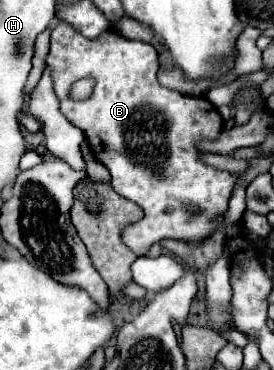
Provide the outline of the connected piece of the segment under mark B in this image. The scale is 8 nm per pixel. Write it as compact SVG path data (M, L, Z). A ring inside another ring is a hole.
M59 22L51 30L51 48L45 58L45 66L51 72L53 90L61 100L61 114L77 128L85 132L87 142L91 144L99 162L111 172L111 186L123 198L135 202L143 210L143 218L127 224L121 232L121 240L137 256L145 256L149 248L163 240L175 238L185 242L203 242L213 232L213 220L217 214L227 210L235 176L209 168L197 160L199 150L195 142L205 138L217 138L223 120L217 108L207 98L187 96L175 90L169 90L157 82L157 52L151 44L129 40L117 30L105 30L97 38L85 38L71 24ZM79 78L93 78L95 88L87 100L73 102L69 100L69 88Z

